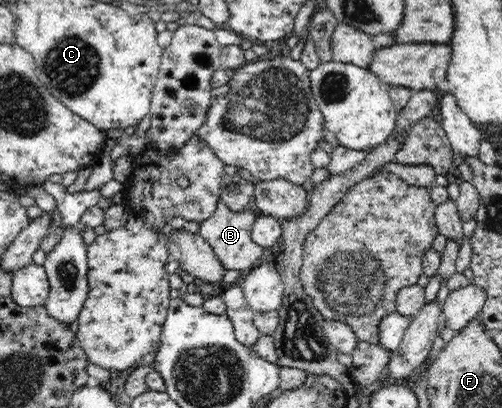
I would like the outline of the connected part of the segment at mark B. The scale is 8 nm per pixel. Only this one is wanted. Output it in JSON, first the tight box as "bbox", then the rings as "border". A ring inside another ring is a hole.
{"bbox":[199,201,263,275],"border":[[[220,201],[217,211],[200,223],[199,232],[214,249],[214,253],[226,271],[239,271],[243,275],[260,262],[263,248],[252,240],[252,227],[256,216],[254,209],[235,213]]]}

